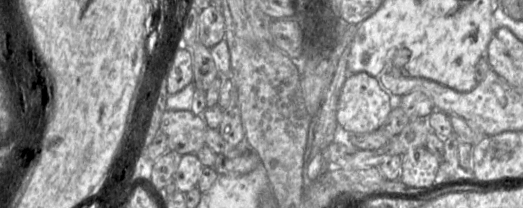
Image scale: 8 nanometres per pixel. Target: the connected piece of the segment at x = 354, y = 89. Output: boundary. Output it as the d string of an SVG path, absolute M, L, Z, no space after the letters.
M366 72L349 74L338 99L336 112L338 126L346 133L373 132L384 124L397 98L401 97L394 97L382 86L378 77Z

